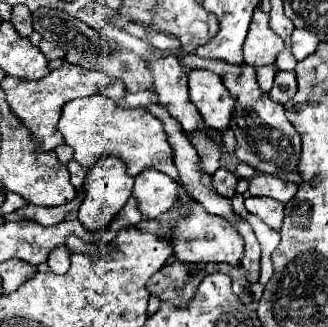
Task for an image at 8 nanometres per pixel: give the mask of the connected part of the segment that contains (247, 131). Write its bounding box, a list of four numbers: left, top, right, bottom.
[222,64,300,174]

